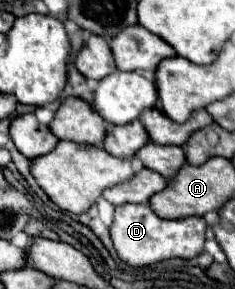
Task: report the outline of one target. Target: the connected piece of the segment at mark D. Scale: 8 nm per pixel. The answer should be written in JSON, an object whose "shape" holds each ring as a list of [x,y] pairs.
{"shape":[[[121,204],[115,208],[115,218],[109,228],[111,240],[119,258],[131,266],[149,266],[153,262],[169,260],[169,258],[193,258],[203,252],[207,224],[199,216],[179,218],[179,220],[163,220],[155,216],[149,204]]]}

